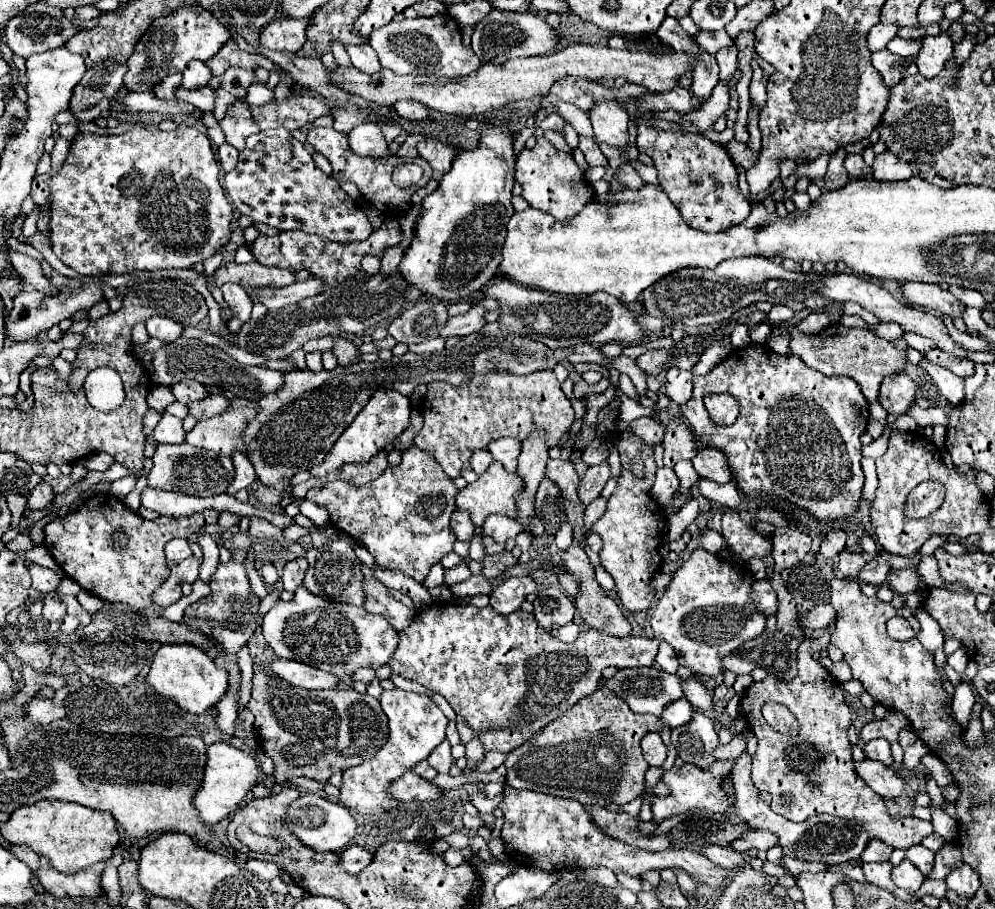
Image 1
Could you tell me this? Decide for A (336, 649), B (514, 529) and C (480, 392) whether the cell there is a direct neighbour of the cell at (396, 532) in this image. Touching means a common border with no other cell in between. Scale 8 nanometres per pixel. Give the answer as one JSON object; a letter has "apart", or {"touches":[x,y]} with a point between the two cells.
{"A":"apart","B":"apart","C":{"touches":[433,459]}}

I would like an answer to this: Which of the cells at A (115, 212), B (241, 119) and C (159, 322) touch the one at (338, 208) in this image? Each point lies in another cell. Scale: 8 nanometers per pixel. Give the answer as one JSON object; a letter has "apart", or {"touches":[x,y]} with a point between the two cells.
{"A":{"touches":[228,198]},"B":{"touches":[246,139]},"C":"apart"}

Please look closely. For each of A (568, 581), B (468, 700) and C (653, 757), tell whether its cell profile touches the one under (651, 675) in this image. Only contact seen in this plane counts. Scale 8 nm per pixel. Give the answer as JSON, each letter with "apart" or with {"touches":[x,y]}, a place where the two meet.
{"A":"apart","B":{"touches":[636,666]},"C":"apart"}

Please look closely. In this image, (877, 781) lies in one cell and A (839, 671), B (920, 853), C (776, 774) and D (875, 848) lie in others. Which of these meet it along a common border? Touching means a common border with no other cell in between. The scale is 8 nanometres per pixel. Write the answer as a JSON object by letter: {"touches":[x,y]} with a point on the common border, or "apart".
{"A":"apart","B":"apart","C":{"touches":[867,783]},"D":"apart"}

